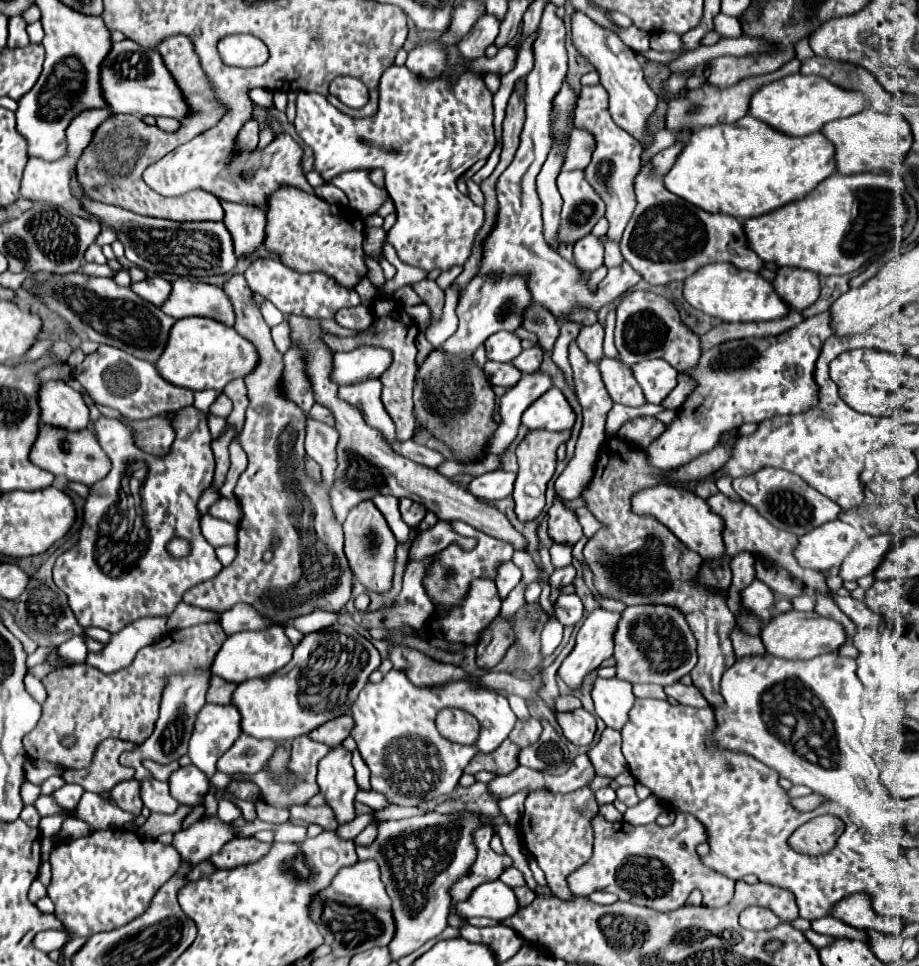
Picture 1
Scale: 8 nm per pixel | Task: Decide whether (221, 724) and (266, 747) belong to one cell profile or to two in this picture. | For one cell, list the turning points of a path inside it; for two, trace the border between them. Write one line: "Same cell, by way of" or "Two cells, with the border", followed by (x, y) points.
Two cells, with the border (217, 770), (220, 756), (225, 754), (234, 745), (234, 742), (241, 736), (242, 732)

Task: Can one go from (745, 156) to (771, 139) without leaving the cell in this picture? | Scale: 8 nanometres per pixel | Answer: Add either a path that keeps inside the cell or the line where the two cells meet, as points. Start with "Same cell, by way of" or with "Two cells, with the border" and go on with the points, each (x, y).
Same cell, by way of (757, 162)

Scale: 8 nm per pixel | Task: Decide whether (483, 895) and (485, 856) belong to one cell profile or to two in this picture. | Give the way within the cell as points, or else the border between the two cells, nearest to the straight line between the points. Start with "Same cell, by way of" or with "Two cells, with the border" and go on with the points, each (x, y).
Two cells, with the border (457, 916), (457, 903), (466, 901), (471, 896), (471, 893), (478, 886), (500, 879)

